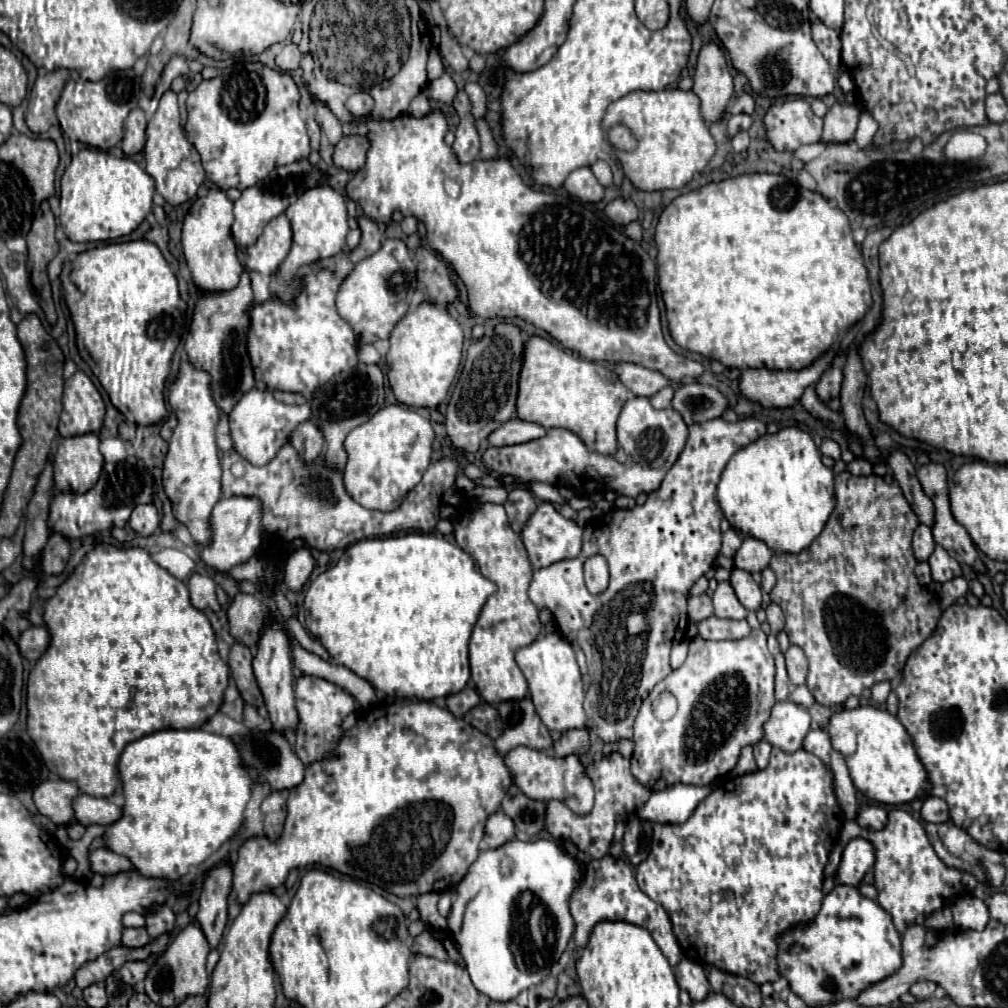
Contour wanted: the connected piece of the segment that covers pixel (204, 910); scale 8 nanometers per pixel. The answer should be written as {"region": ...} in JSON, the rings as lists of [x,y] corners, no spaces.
{"region":[[[221,862],[205,878],[199,896],[201,908],[197,912],[197,922],[211,948],[219,946],[227,924],[229,892],[231,892],[231,866],[227,862]]]}

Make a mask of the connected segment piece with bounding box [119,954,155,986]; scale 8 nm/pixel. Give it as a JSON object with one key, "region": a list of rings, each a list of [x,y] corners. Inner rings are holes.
{"region":[[[151,954],[147,960],[141,960],[141,962],[127,962],[123,964],[121,972],[119,972],[119,978],[125,982],[125,984],[131,984],[131,986],[141,986],[141,982],[145,980],[149,968],[153,966],[155,962],[155,956]]]}

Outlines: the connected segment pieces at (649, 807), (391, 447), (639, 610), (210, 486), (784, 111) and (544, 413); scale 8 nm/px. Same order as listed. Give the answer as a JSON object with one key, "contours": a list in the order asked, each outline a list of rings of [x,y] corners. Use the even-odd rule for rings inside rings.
{"contours":[[[[673,784],[665,790],[653,792],[651,798],[637,810],[637,818],[655,824],[681,824],[711,792],[713,786]]],[[[402,404],[381,408],[365,424],[353,428],[345,438],[347,466],[343,482],[349,496],[369,510],[395,510],[409,490],[413,490],[431,464],[433,428],[429,418]]],[[[721,418],[707,420],[703,424],[689,426],[689,438],[679,454],[677,462],[671,466],[661,486],[649,494],[643,506],[633,508],[613,508],[585,524],[583,550],[577,558],[555,562],[547,568],[535,570],[529,598],[539,610],[549,610],[559,634],[573,646],[579,646],[587,656],[591,688],[585,698],[587,728],[595,732],[603,742],[619,742],[621,738],[631,738],[635,716],[641,702],[653,690],[653,686],[663,680],[669,672],[669,652],[673,648],[673,638],[679,624],[687,624],[687,598],[689,588],[697,578],[701,578],[715,562],[721,548],[721,520],[723,510],[717,502],[717,484],[729,458],[767,434],[765,422],[757,418],[745,418],[737,422],[725,422]],[[593,554],[601,554],[609,562],[611,582],[607,592],[591,596],[583,580],[583,562]]],[[[183,362],[179,376],[175,384],[171,386],[169,394],[169,404],[177,414],[177,428],[173,430],[173,436],[169,440],[169,452],[163,462],[163,488],[169,500],[173,500],[173,516],[177,518],[179,524],[183,524],[195,544],[207,546],[211,542],[211,510],[221,498],[221,460],[219,460],[219,450],[215,444],[215,426],[219,422],[219,410],[215,408],[215,402],[211,400],[211,380],[207,380],[207,372],[199,372],[191,368],[191,364]]],[[[803,98],[771,106],[765,114],[767,138],[777,150],[795,152],[803,144],[821,140],[823,118],[815,116],[811,104]]],[[[531,336],[527,340],[527,360],[519,376],[517,414],[525,422],[537,422],[543,428],[565,428],[577,434],[587,450],[613,456],[617,452],[615,422],[629,396],[629,390],[613,376],[609,366],[575,358],[553,342]]]]}

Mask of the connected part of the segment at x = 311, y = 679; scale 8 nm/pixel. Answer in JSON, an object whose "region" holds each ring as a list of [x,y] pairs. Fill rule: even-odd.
{"region":[[[299,676],[295,682],[295,696],[297,696],[297,710],[299,710],[299,726],[295,730],[297,742],[295,742],[295,754],[301,758],[305,766],[329,758],[331,752],[337,748],[339,740],[343,738],[341,724],[343,720],[357,708],[357,702],[351,694],[347,694],[343,688],[317,678],[317,676]]]}

